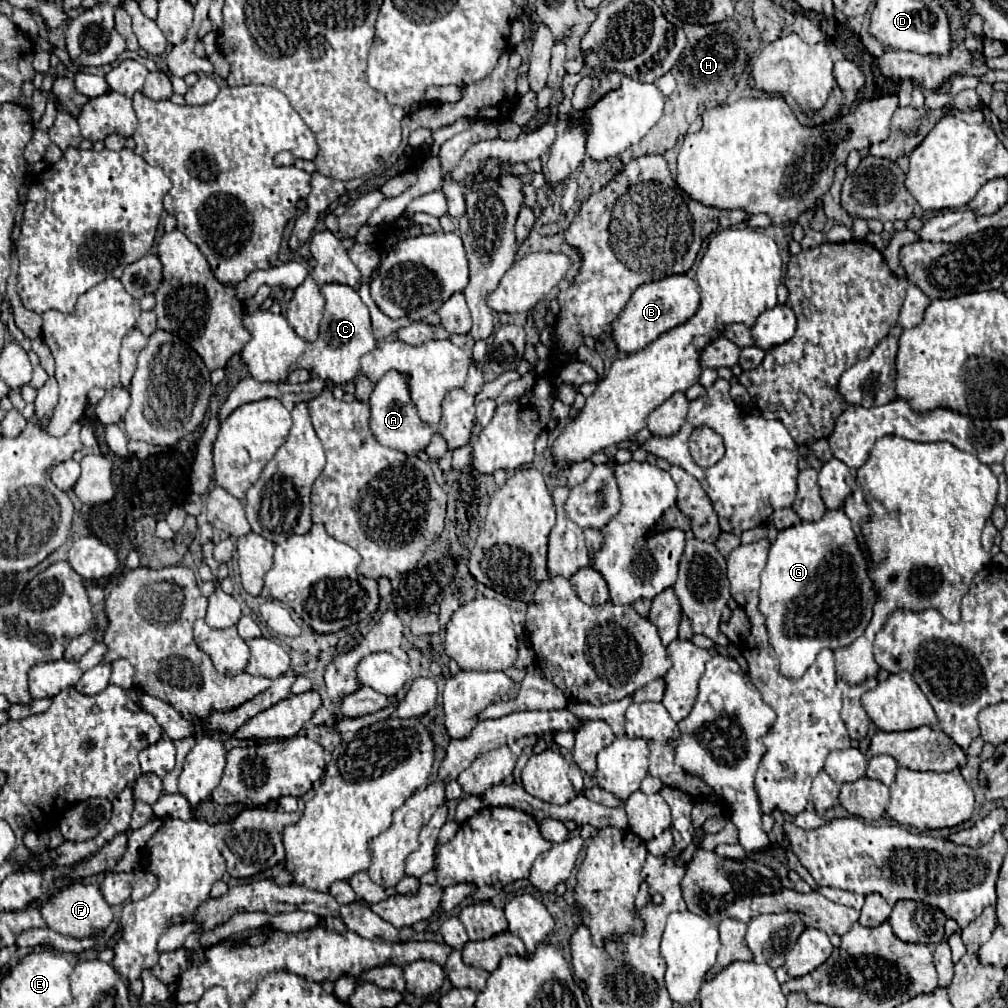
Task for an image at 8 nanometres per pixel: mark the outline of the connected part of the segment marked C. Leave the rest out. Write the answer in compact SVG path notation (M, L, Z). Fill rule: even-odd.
M262 285L254 299L244 301L244 325L250 329L252 339L242 349L242 359L254 379L260 381L284 381L296 369L308 369L312 375L332 381L334 385L344 385L354 381L360 373L360 357L376 349L376 339L372 335L372 323L368 307L362 303L358 291L348 285L322 285L325 298L324 319L320 323L320 335L316 341L304 341L288 325L284 316L263 311L261 305L269 297L270 287Z

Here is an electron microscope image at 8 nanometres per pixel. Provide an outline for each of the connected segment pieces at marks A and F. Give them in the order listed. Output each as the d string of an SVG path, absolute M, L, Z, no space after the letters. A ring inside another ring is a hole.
M388 371L376 383L368 403L370 403L370 413L372 413L370 429L378 443L382 443L384 447L390 447L390 449L404 451L404 453L418 453L428 445L428 441L432 437L432 429L418 419L416 409L412 407L412 399L408 395L408 383L404 383L404 375L400 375L398 371Z
M72 883L64 887L62 891L54 893L42 907L40 913L50 929L54 929L60 935L68 935L74 939L92 937L96 933L102 933L110 921L112 921L112 909L102 897L100 889L96 885L84 885L84 883Z

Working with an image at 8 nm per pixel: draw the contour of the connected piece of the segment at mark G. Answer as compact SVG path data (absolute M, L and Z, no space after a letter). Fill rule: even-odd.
M842 509L826 511L820 521L800 521L788 529L782 529L770 545L768 561L760 577L760 611L766 615L768 637L780 659L780 673L792 679L800 679L806 673L806 669L816 661L820 649L828 647L836 651L854 643L868 627L878 601L874 581L868 577L866 553Z

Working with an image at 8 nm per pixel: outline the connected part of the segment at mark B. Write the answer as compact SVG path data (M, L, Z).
M670 275L660 281L646 283L644 287L638 287L634 291L632 299L624 307L616 323L612 323L612 337L620 351L636 353L644 349L648 343L652 343L660 333L670 331L672 327L688 321L696 313L698 303L700 303L698 283L688 275Z

